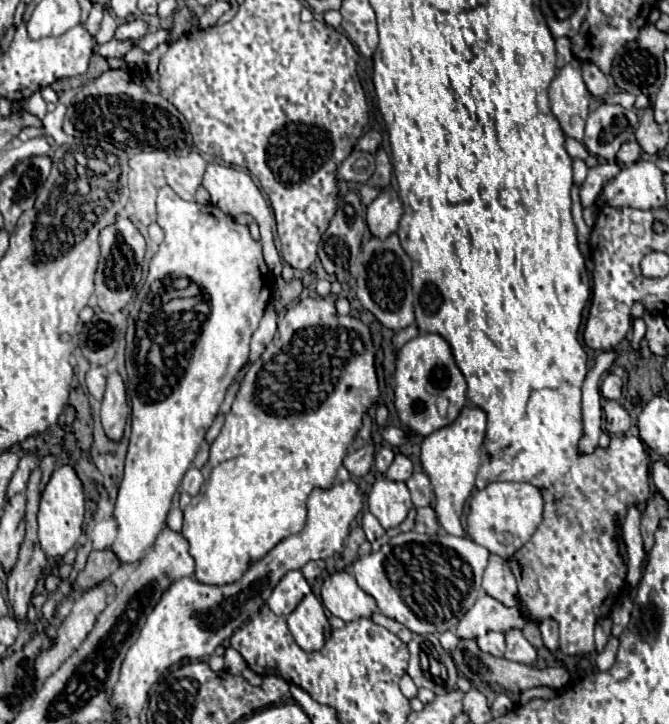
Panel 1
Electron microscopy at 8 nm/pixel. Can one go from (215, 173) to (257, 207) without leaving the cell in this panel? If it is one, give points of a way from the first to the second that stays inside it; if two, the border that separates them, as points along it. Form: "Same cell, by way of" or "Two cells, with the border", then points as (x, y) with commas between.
Same cell, by way of (236, 193)

